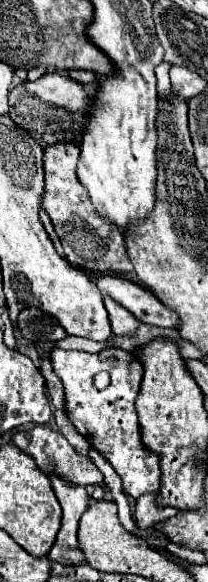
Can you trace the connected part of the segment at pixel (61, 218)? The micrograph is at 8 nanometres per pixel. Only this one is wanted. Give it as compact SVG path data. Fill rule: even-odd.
M53 144L43 148L43 164L45 164L45 192L43 192L43 208L49 214L57 236L61 238L65 258L83 270L105 272L105 274L121 274L131 272L133 266L127 258L123 234L109 224L109 220L101 220L97 212L93 212L93 204L85 188L77 178L77 160L79 148L75 144Z

